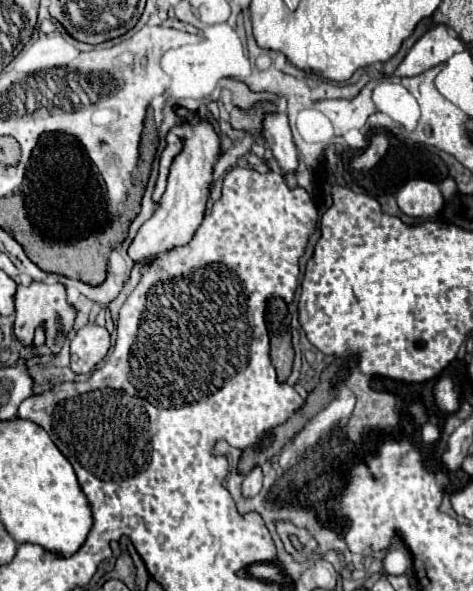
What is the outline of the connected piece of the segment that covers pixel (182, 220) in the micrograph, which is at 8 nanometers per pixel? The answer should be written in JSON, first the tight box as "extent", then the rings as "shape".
{"extent":[129,119,221,265],"shape":[[[199,119],[193,125],[193,135],[183,137],[181,141],[183,141],[183,149],[173,157],[167,189],[151,219],[147,219],[141,225],[133,243],[129,245],[129,257],[139,265],[149,265],[155,255],[189,243],[197,233],[197,227],[203,223],[207,211],[207,199],[209,199],[209,185],[213,181],[213,165],[221,155],[219,133],[209,121]]]}

